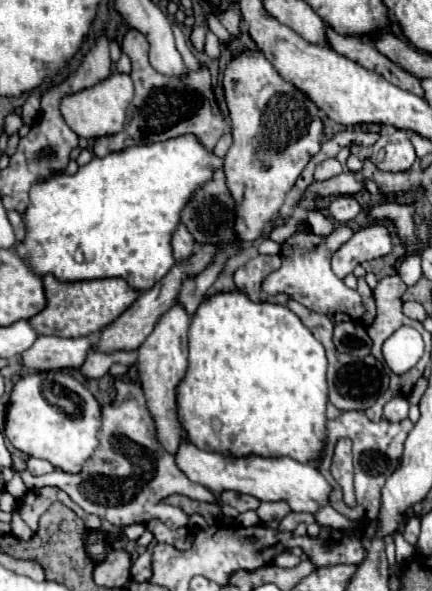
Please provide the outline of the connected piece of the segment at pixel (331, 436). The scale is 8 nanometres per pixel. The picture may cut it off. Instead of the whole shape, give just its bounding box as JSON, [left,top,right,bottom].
[327,412,413,522]

